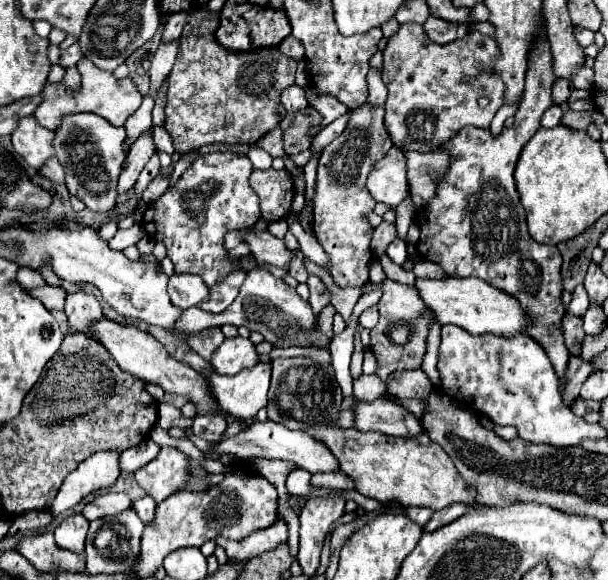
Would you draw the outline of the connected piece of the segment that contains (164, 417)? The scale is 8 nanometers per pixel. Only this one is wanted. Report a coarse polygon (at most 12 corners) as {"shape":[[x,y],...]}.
{"shape":[[159,404],[157,424],[163,430],[171,426],[191,428],[193,420],[185,418],[179,408]]}

